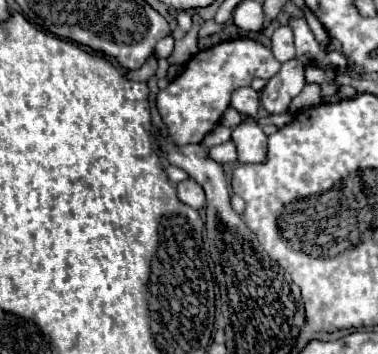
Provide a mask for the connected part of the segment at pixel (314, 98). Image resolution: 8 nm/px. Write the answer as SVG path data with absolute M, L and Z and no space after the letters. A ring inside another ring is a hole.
M309 83L309 85L303 87L301 95L297 95L297 97L293 99L293 103L291 103L291 113L297 113L297 111L301 111L301 109L305 109L305 107L315 107L315 105L319 105L319 103L321 103L319 85Z

